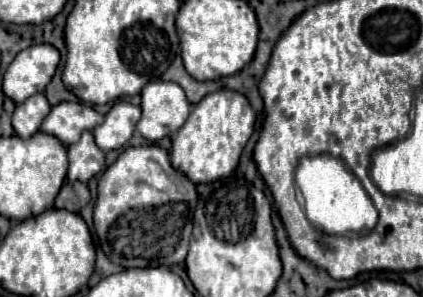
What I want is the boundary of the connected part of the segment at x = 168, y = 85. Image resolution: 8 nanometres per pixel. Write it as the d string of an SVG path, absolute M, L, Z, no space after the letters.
M153 80L141 90L143 116L137 130L151 142L175 134L187 120L191 104L177 82Z

